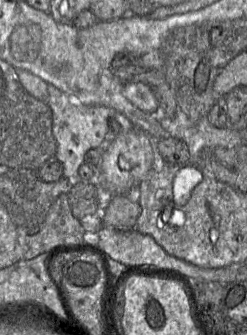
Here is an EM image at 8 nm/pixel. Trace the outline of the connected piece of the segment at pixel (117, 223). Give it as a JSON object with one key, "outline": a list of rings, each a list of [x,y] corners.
{"outline":[[[125,194],[113,195],[103,213],[103,226],[119,230],[134,230],[141,207],[138,201],[132,201]]]}

